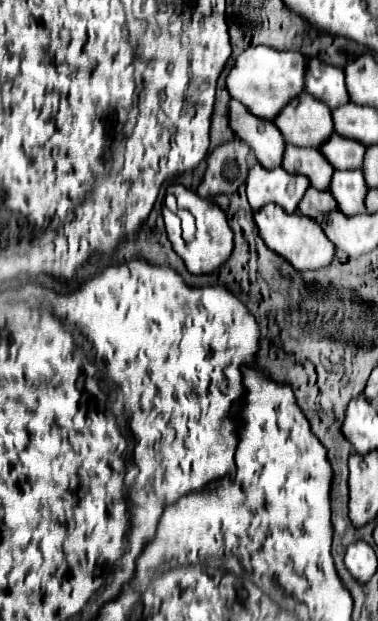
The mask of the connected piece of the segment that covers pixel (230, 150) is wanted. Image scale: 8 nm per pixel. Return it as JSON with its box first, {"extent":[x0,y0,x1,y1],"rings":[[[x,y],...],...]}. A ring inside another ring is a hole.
{"extent":[198,140,250,198],"rings":[[[240,140],[214,148],[202,184],[198,186],[198,194],[204,198],[210,194],[234,194],[246,182],[248,152],[250,148]]]}

